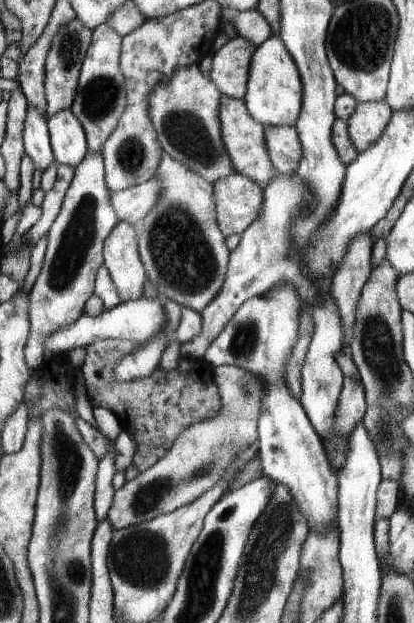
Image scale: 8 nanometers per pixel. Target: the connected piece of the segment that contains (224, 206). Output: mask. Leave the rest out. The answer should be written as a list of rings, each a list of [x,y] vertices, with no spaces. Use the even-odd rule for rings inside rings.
[[[236,172],[216,182],[212,187],[220,231],[226,239],[236,234],[242,235],[263,210],[263,185],[250,181],[246,176]]]

